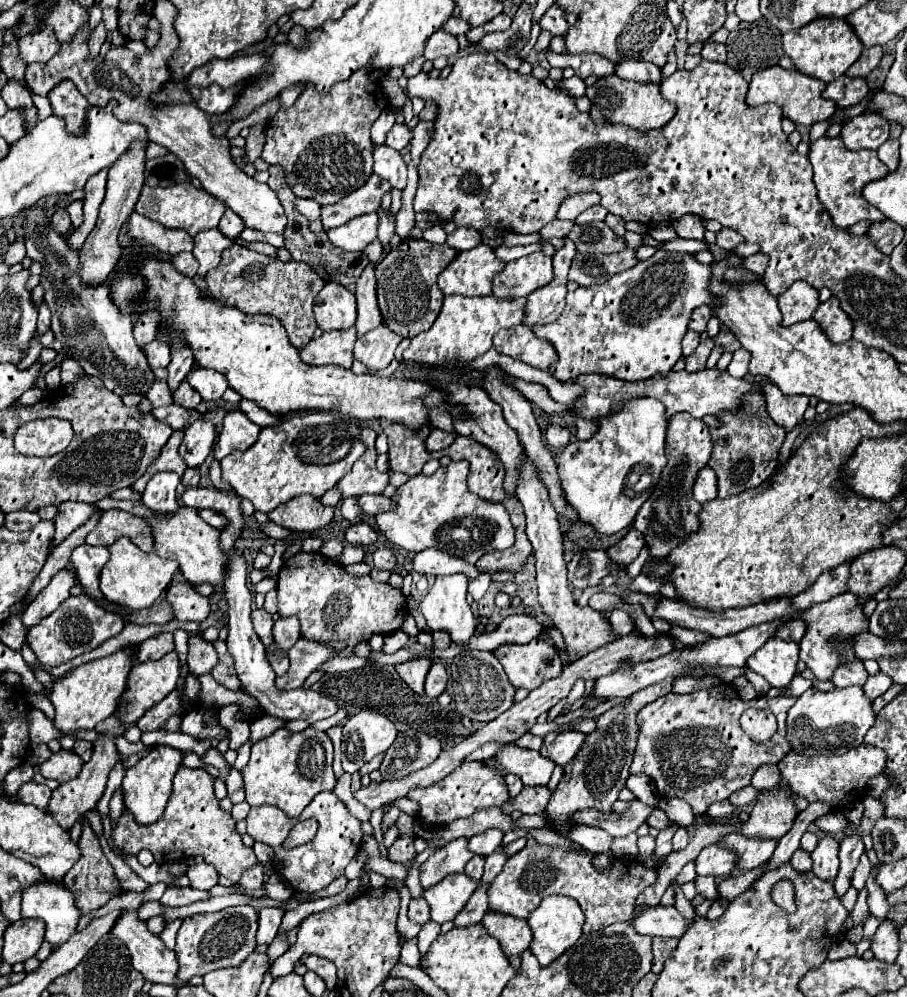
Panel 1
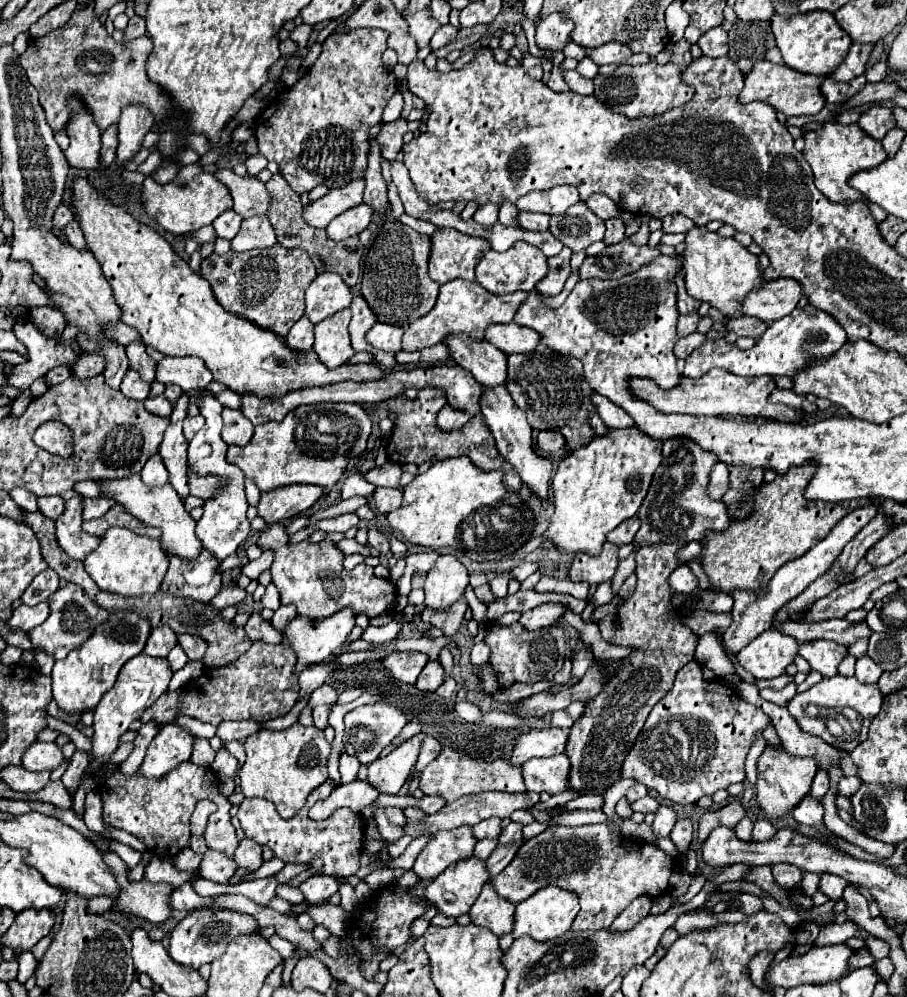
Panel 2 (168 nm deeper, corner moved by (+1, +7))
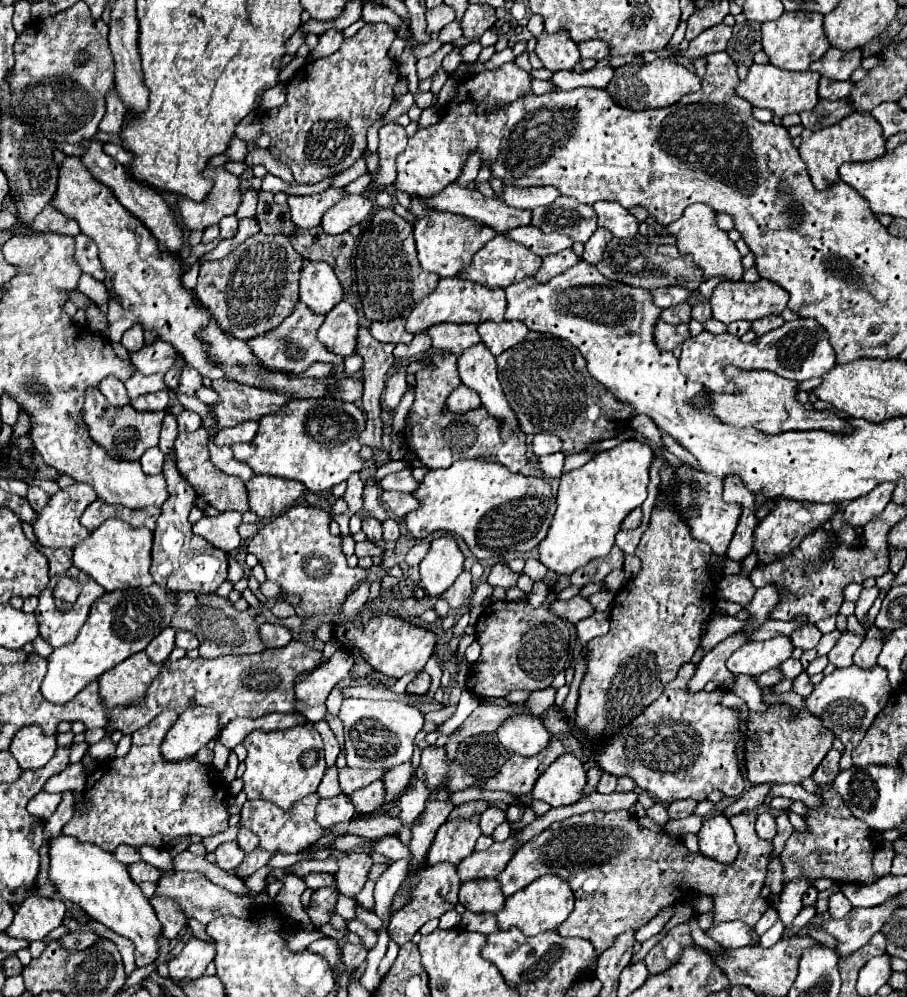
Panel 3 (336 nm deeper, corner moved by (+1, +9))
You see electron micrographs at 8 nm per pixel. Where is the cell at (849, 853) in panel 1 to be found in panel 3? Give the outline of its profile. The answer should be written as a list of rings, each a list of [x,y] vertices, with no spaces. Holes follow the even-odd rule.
[[[804,907],[798,915],[796,915],[796,919],[792,921],[792,925],[788,927],[788,931],[790,931],[790,935],[794,937],[794,935],[798,935],[798,931],[800,931],[800,927],[804,927],[812,917],[816,915],[816,909],[814,907]]]

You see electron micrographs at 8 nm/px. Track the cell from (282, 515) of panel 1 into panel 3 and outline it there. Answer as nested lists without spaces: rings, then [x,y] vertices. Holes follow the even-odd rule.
[[[254,475],[250,481],[246,481],[246,491],[248,491],[250,509],[260,519],[270,519],[280,515],[290,505],[294,505],[294,501],[300,499],[306,489],[298,481]]]

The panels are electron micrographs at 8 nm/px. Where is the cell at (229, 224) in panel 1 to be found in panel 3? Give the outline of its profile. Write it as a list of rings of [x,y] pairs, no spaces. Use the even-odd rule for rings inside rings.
[[[232,215],[232,217],[224,217],[220,221],[220,239],[230,239],[234,237],[238,231],[238,219]]]

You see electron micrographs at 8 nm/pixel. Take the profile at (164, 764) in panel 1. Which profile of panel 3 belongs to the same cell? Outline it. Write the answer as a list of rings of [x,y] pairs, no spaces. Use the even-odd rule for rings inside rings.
[[[192,707],[178,717],[162,743],[162,755],[168,761],[186,759],[206,747],[220,733],[220,719],[210,707]]]

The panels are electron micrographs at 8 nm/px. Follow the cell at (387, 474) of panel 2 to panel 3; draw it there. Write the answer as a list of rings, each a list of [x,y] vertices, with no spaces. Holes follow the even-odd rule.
[[[404,469],[404,471],[398,471],[398,473],[386,475],[386,477],[380,481],[380,487],[382,487],[384,491],[414,493],[416,487],[418,487],[418,481],[412,477],[412,471],[410,471],[410,469]]]

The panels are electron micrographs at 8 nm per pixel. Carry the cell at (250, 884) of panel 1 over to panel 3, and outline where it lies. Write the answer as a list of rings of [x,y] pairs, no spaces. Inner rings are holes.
[[[240,827],[236,841],[238,841],[238,845],[240,845],[246,853],[250,853],[250,851],[254,851],[254,849],[258,847],[258,837],[256,837],[252,831],[248,831],[246,827]]]

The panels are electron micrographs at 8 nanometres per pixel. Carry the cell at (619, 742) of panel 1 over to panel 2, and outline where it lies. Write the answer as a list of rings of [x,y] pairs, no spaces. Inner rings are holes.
[[[680,543],[650,545],[642,547],[636,555],[638,585],[634,595],[618,609],[618,627],[612,643],[638,647],[640,651],[632,653],[626,659],[624,671],[614,675],[606,689],[586,703],[584,717],[570,729],[566,743],[566,755],[572,765],[568,789],[576,793],[606,791],[620,779],[622,763],[640,735],[648,713],[670,691],[680,667],[694,661],[698,637],[688,627],[680,625],[678,611],[670,607],[674,589],[668,585],[668,575],[682,565],[674,557],[680,547]]]

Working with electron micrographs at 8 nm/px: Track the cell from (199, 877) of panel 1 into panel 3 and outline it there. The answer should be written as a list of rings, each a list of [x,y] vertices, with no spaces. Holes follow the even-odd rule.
[[[230,841],[230,843],[222,843],[222,845],[214,851],[214,855],[216,855],[216,863],[218,863],[220,869],[232,871],[234,867],[240,865],[240,861],[244,859],[246,853],[238,847],[238,843]]]

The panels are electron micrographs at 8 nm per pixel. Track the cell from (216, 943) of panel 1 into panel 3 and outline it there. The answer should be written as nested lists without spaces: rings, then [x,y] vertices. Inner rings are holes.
[[[190,939],[182,953],[174,957],[168,963],[170,979],[172,981],[184,981],[184,979],[200,979],[208,967],[208,963],[214,959],[214,943],[204,943],[200,939]]]

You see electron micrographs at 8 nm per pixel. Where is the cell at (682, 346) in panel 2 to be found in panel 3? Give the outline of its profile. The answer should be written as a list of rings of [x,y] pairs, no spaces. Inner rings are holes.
[[[658,319],[656,331],[654,331],[654,339],[656,339],[656,345],[658,345],[660,349],[672,351],[674,347],[682,345],[688,337],[690,337],[690,335],[688,335],[688,323],[668,325],[668,323],[662,323],[662,319]]]

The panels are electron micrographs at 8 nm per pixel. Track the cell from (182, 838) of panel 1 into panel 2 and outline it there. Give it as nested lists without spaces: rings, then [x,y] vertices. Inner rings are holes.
[[[182,763],[160,781],[148,781],[140,775],[126,779],[122,773],[116,773],[106,781],[106,785],[102,785],[100,795],[104,803],[102,819],[112,827],[138,837],[156,857],[174,857],[178,851],[190,845],[190,815],[194,813],[196,803],[202,799],[210,799],[218,805],[218,811],[208,817],[208,825],[204,831],[204,841],[208,849],[216,849],[222,851],[226,857],[234,857],[236,845],[240,843],[230,823],[230,801],[218,793],[218,777],[212,773],[210,767]]]

